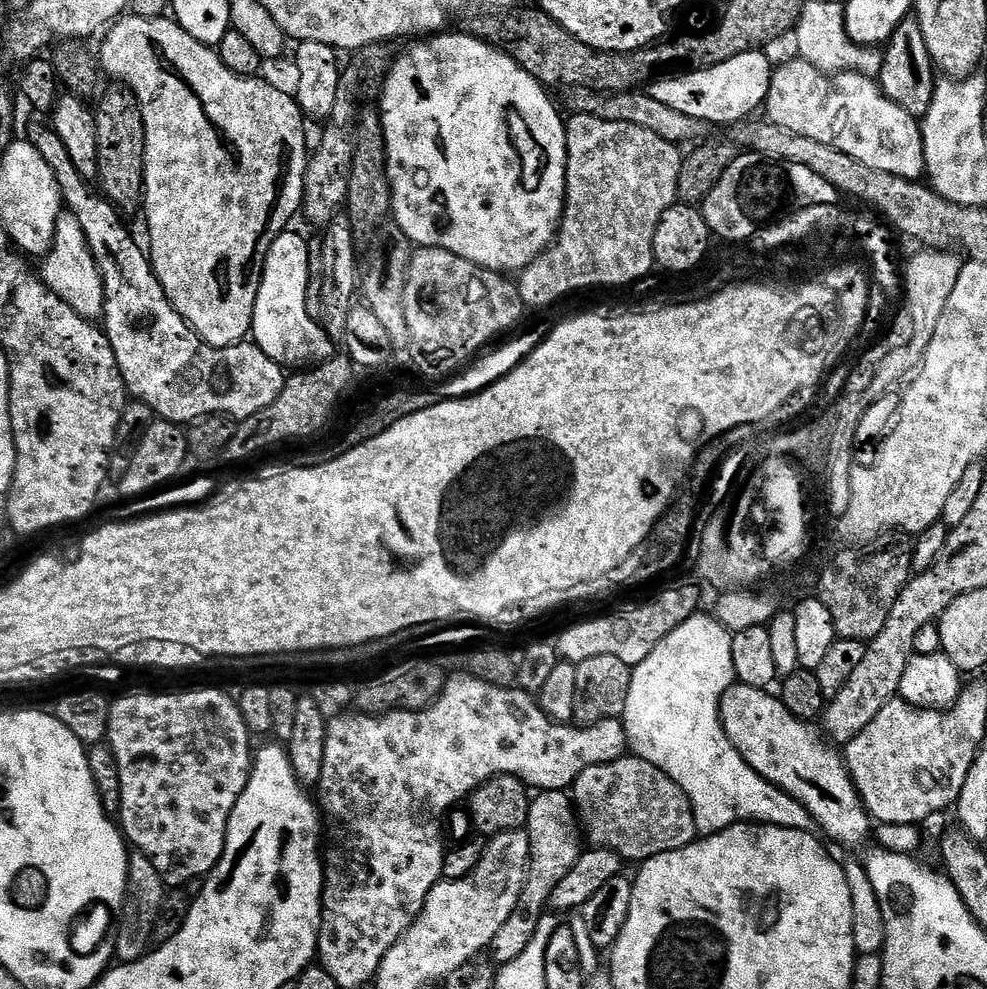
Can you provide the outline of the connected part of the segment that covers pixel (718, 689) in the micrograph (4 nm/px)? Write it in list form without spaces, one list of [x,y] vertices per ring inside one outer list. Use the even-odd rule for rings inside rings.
[[[697,614],[682,622],[678,630],[666,634],[666,638],[650,650],[650,658],[633,667],[630,694],[622,717],[628,747],[644,763],[664,771],[687,794],[696,830],[701,837],[729,831],[732,825],[745,822],[773,824],[807,832],[814,824],[810,813],[794,797],[787,796],[763,780],[745,762],[742,754],[738,754],[726,734],[724,723],[720,720],[720,703],[737,679],[732,657],[733,633],[711,615],[704,615]]]

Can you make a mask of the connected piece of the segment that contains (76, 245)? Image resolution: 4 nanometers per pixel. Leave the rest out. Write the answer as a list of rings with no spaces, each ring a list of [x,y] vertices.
[[[67,210],[61,212],[56,227],[56,237],[52,243],[52,251],[43,261],[42,279],[46,287],[53,292],[66,306],[70,306],[83,320],[99,321],[104,315],[104,279],[96,265],[94,254],[86,242],[86,234],[82,226],[78,226],[78,218]]]

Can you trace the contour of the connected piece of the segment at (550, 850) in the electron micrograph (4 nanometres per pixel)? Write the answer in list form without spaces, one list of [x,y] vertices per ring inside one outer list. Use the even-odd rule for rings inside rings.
[[[564,790],[537,797],[537,800],[535,797],[528,805],[526,843],[532,849],[532,858],[520,895],[520,907],[514,910],[514,914],[510,914],[510,918],[506,918],[506,926],[502,926],[502,930],[498,930],[498,934],[494,934],[492,939],[490,955],[496,966],[506,964],[507,960],[517,960],[522,950],[526,950],[526,946],[541,927],[540,911],[545,911],[550,894],[554,894],[554,886],[558,886],[558,882],[562,882],[562,878],[570,874],[582,851],[582,828],[578,823],[573,797]]]

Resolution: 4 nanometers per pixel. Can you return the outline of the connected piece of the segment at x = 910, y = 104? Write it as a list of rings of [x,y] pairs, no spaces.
[[[905,18],[896,25],[896,33],[883,49],[884,61],[878,83],[884,95],[890,97],[902,110],[911,116],[922,118],[930,110],[930,102],[936,93],[938,68],[934,63],[934,52],[928,49],[925,29],[915,18]]]

